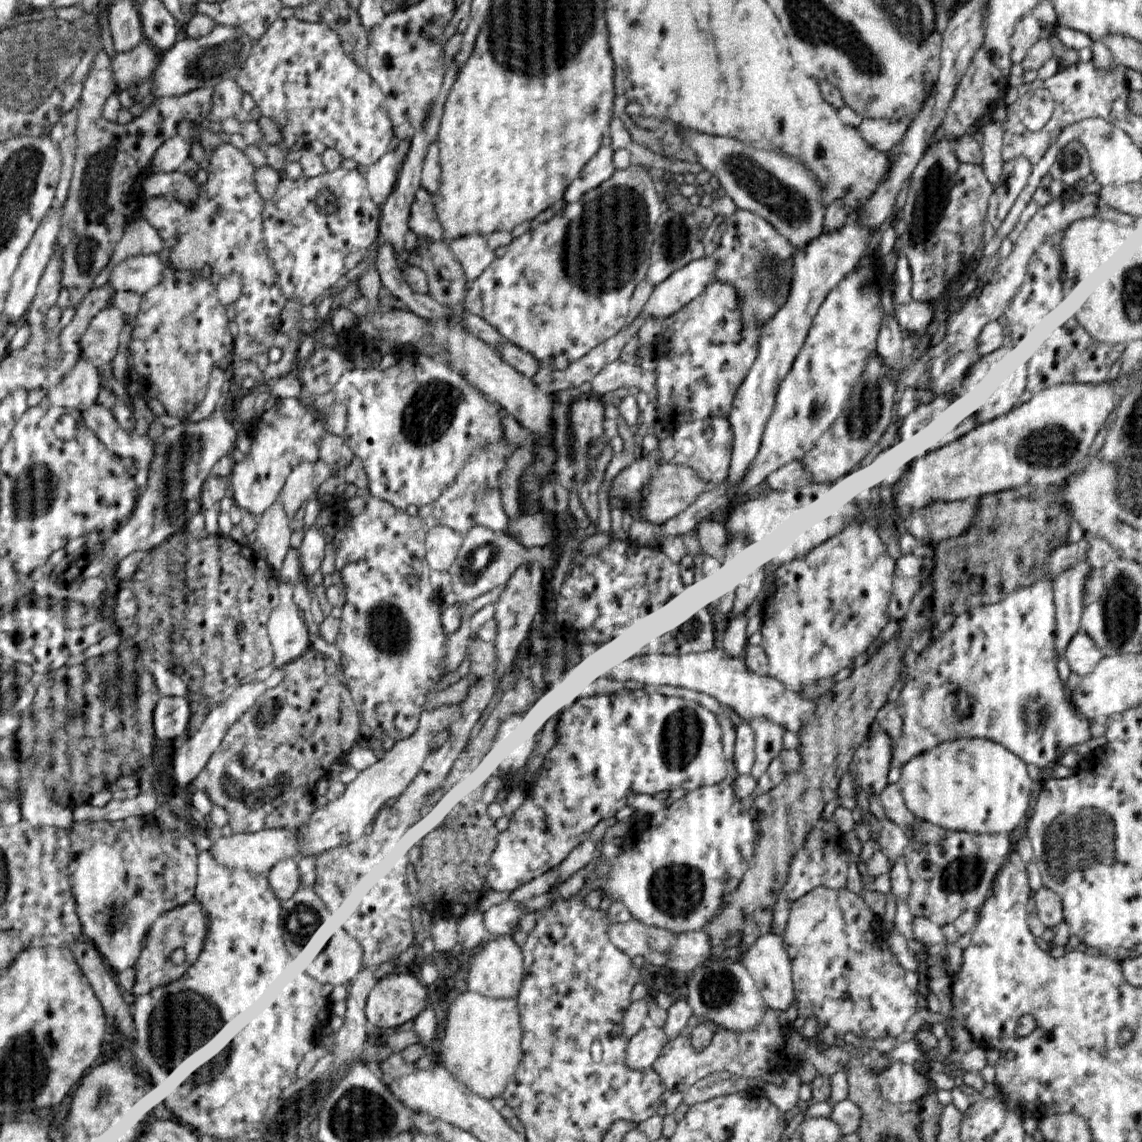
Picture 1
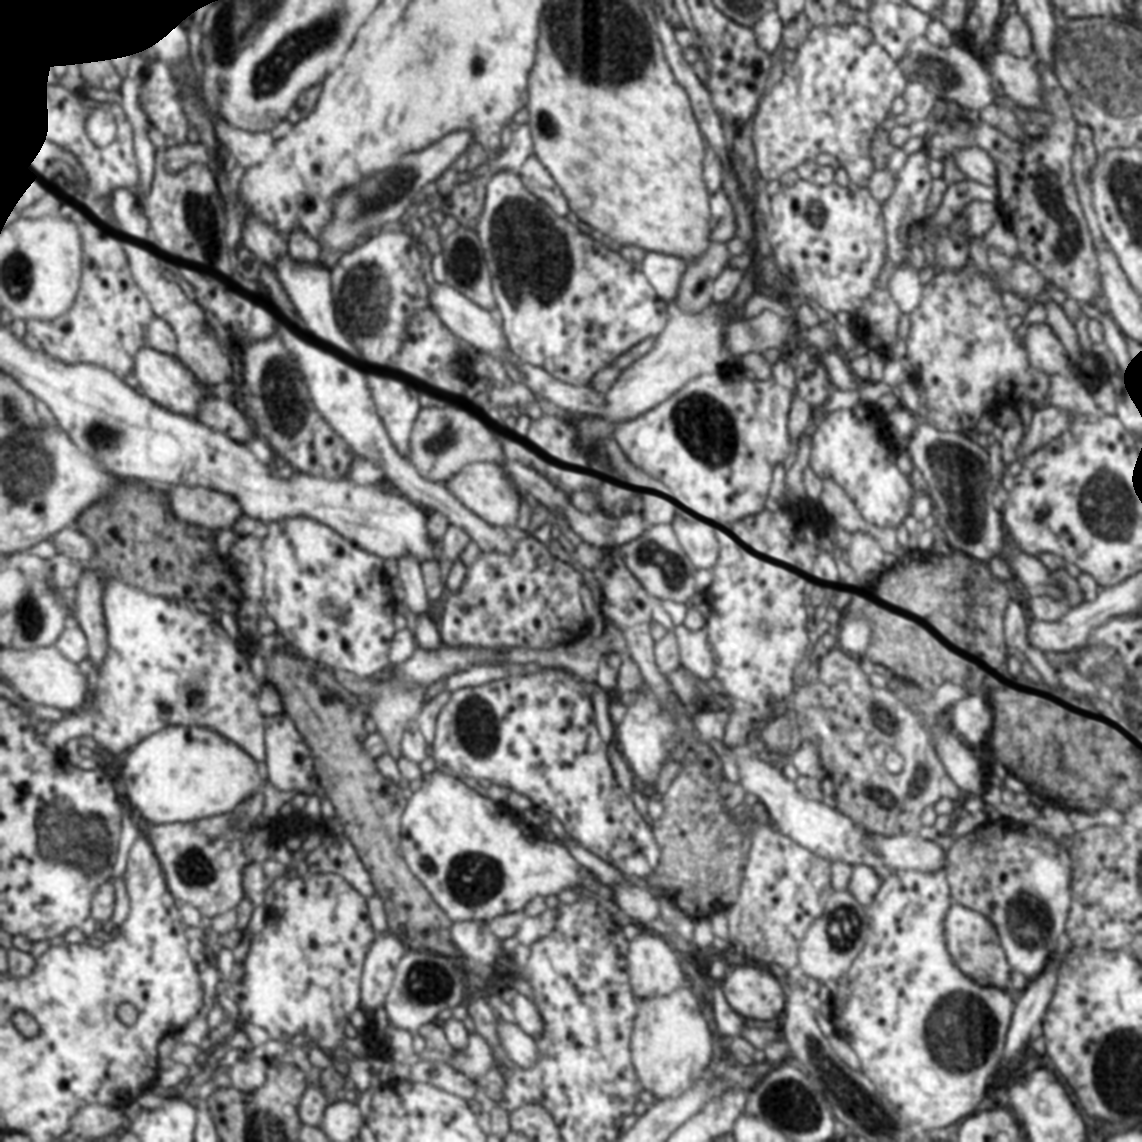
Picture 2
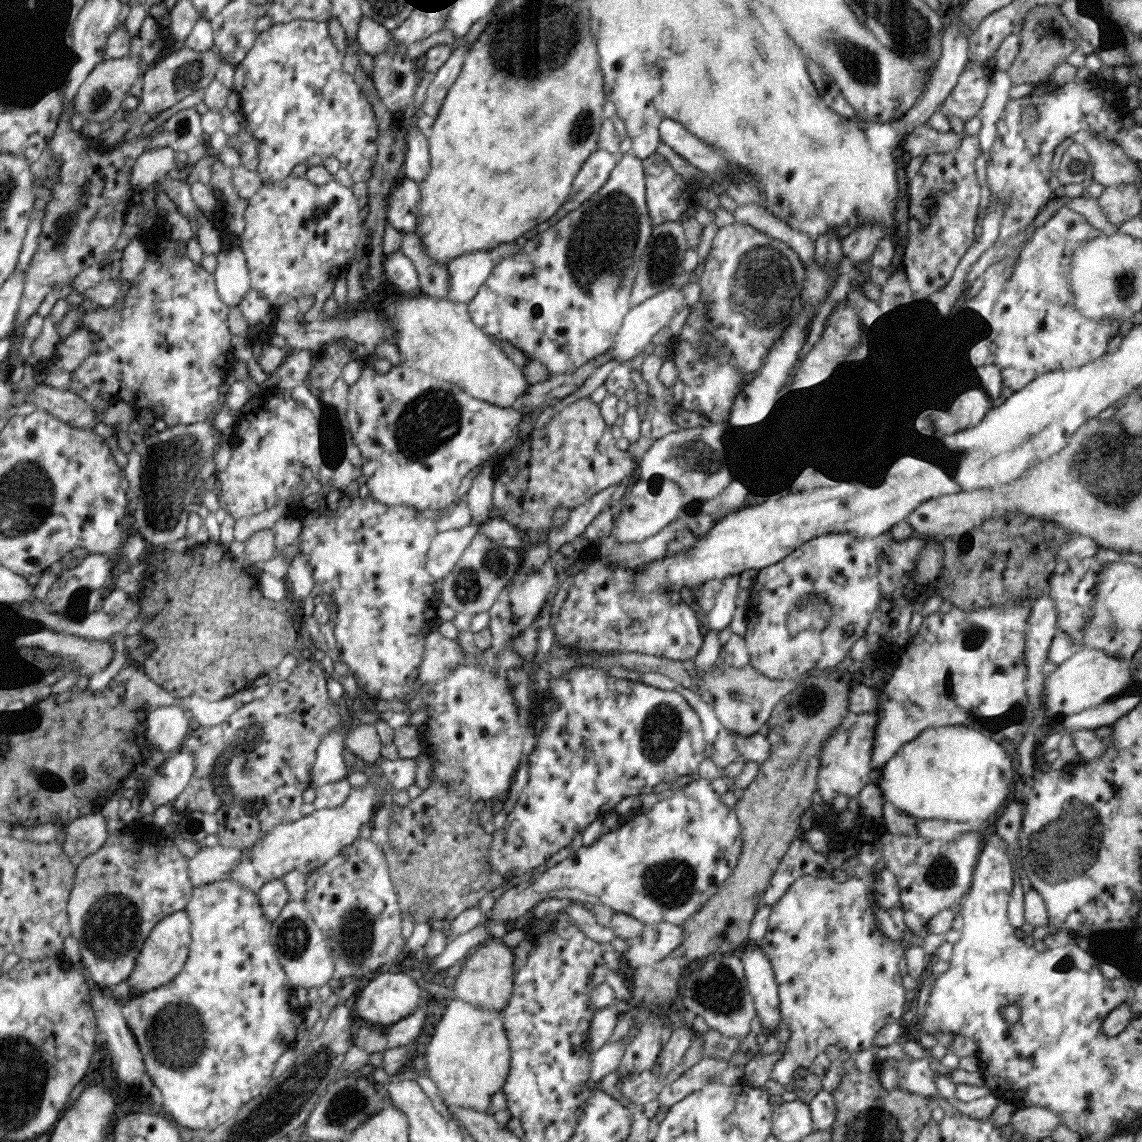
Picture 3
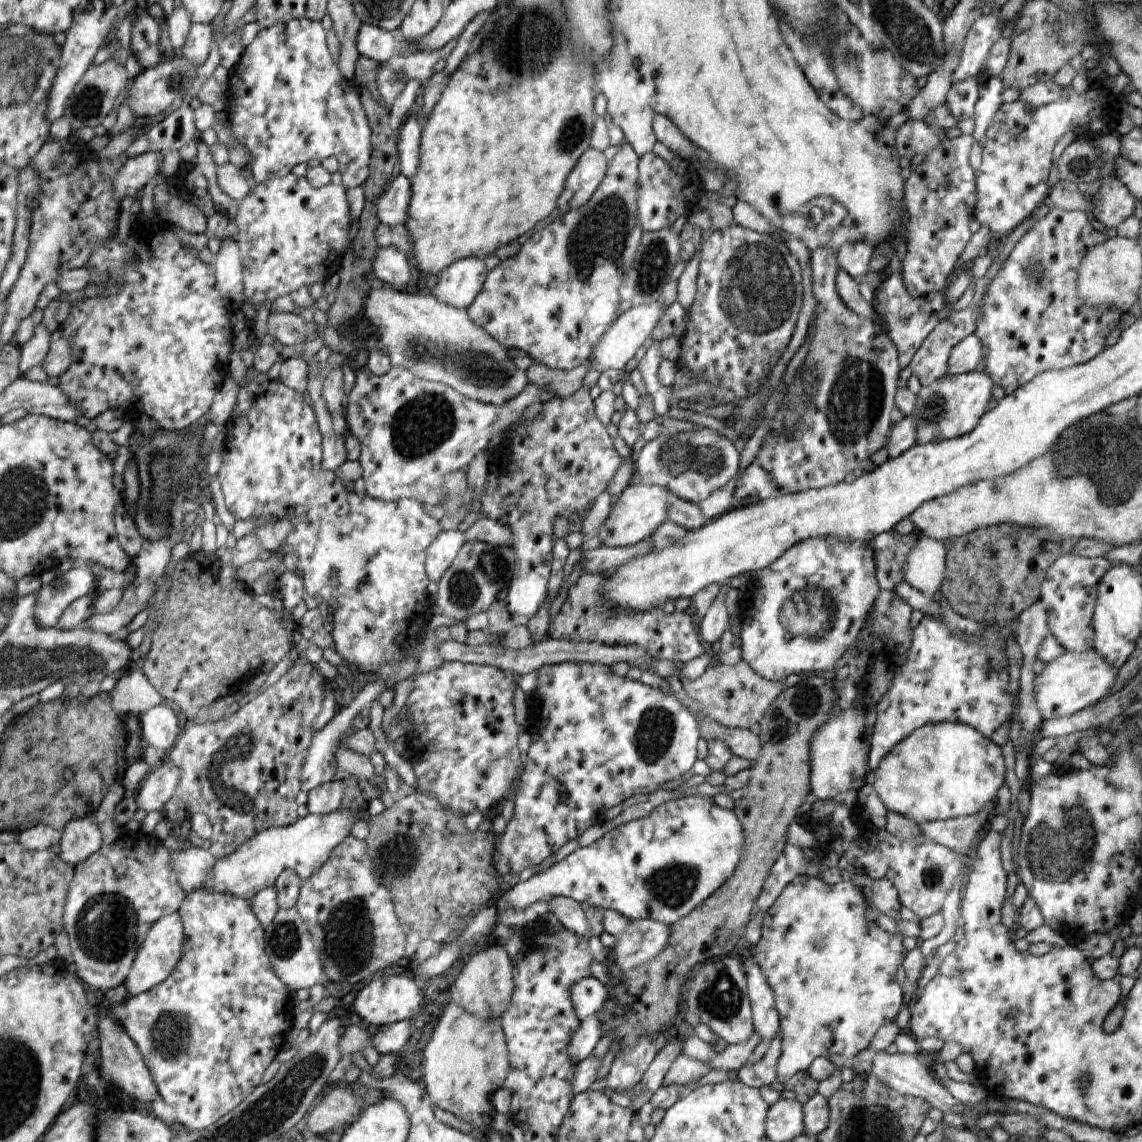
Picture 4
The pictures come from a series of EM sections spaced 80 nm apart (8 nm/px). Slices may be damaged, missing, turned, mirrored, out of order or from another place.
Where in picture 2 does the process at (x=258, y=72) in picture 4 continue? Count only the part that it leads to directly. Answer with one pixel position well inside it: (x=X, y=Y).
(x=841, y=88)

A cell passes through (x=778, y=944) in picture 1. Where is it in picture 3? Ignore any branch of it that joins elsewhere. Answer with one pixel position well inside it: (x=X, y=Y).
(x=759, y=973)

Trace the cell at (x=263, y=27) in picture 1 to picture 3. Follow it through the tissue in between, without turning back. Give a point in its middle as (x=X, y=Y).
(x=234, y=28)

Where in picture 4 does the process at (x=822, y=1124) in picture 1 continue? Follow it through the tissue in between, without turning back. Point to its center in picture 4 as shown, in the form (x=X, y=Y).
(x=785, y=1119)

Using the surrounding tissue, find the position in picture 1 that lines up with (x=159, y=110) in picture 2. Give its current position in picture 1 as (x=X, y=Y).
(x=973, y=95)

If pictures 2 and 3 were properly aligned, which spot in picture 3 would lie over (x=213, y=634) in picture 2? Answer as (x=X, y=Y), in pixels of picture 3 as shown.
(x=930, y=639)

